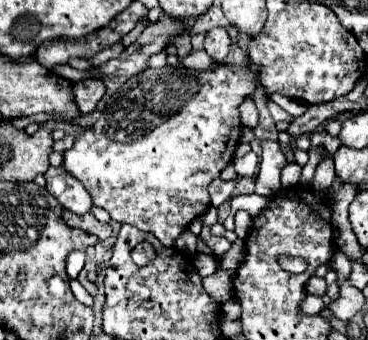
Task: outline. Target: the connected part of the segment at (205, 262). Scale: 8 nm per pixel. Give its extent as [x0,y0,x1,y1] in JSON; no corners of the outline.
[193,254,219,278]

